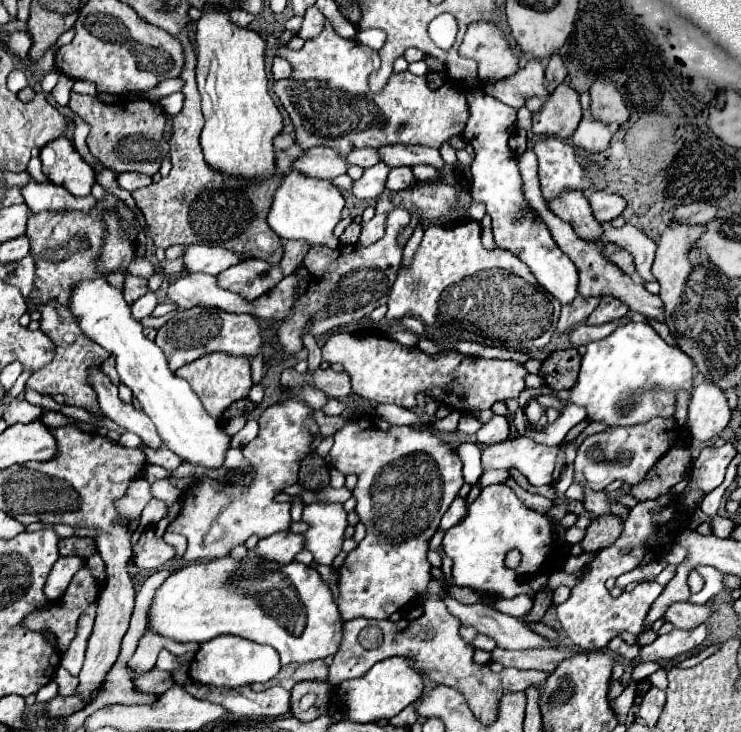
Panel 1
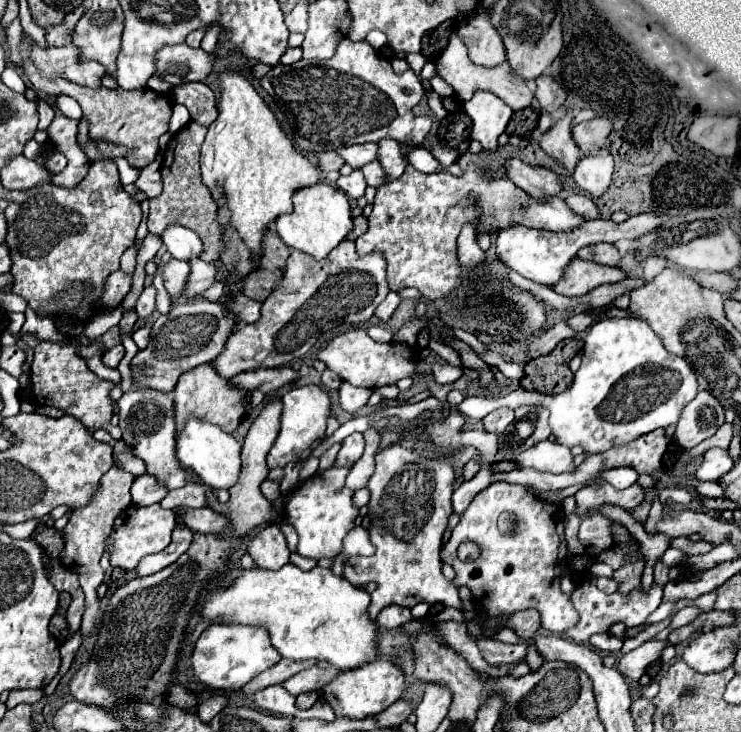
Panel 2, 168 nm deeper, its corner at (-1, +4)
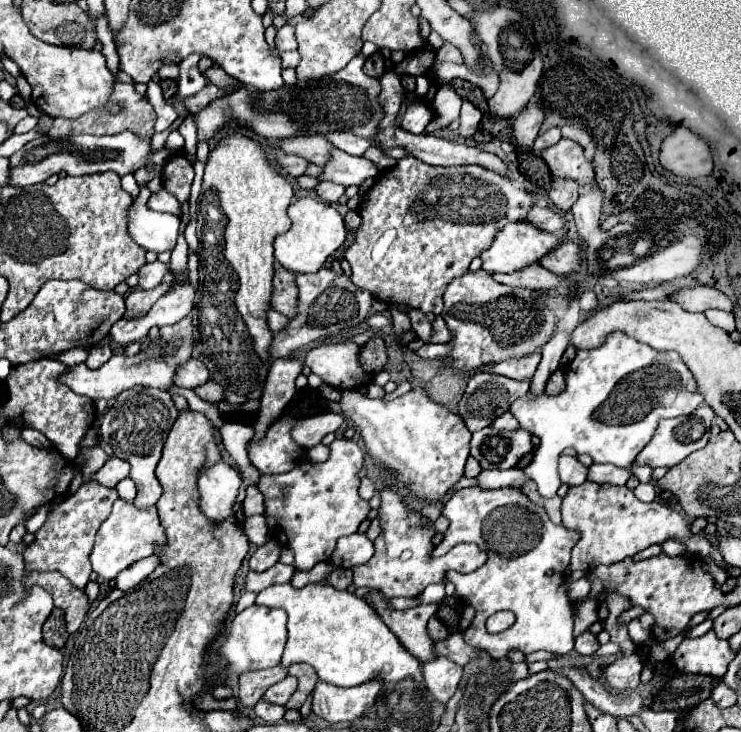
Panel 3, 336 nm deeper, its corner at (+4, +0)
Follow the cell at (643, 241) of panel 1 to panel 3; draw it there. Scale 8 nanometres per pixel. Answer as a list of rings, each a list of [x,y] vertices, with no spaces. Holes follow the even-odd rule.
[[[403,157],[389,173],[379,173],[373,189],[361,197],[359,215],[363,217],[363,223],[355,235],[355,243],[345,251],[345,259],[351,265],[351,279],[357,287],[371,291],[375,299],[385,305],[407,303],[423,313],[441,315],[443,293],[449,281],[465,273],[465,267],[493,245],[495,235],[507,223],[527,221],[531,207],[533,195],[529,191],[513,187],[511,179],[479,165],[435,167],[417,157]]]

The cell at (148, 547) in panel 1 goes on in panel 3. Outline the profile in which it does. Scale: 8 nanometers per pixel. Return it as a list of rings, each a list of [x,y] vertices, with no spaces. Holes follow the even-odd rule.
[[[115,501],[111,515],[105,519],[105,523],[99,527],[93,551],[89,555],[93,571],[101,575],[103,579],[113,579],[117,577],[125,567],[131,563],[153,555],[157,549],[165,547],[165,531],[161,527],[157,507],[147,507],[147,509],[137,509],[131,503],[125,501]]]

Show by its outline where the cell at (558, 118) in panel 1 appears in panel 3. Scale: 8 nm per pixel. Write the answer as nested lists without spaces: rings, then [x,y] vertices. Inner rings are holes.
[[[551,177],[551,181],[549,181],[549,197],[551,197],[553,205],[557,205],[559,209],[569,211],[573,201],[579,197],[579,183],[573,181],[573,179]]]

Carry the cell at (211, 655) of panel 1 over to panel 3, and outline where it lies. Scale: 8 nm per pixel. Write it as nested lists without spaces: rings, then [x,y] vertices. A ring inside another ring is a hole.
[[[251,605],[243,613],[235,615],[225,641],[217,651],[217,655],[225,663],[219,671],[241,675],[247,671],[275,667],[281,661],[281,653],[285,645],[285,621],[287,617],[283,609],[269,609],[269,607],[257,607],[257,605]]]

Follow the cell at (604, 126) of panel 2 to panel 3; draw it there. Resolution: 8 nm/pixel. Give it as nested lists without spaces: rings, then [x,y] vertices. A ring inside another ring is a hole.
[[[561,139],[557,145],[545,149],[541,157],[549,165],[551,173],[561,173],[561,177],[573,177],[575,181],[581,181],[581,185],[591,185],[595,181],[593,165],[585,157],[585,151],[577,141]]]

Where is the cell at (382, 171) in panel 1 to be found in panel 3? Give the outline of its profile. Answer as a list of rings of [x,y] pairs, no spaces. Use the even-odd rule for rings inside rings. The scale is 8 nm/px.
[[[323,181],[315,187],[317,195],[323,199],[323,201],[329,201],[329,203],[337,203],[341,199],[341,195],[345,195],[345,185],[337,185],[337,183],[331,183],[331,181]]]

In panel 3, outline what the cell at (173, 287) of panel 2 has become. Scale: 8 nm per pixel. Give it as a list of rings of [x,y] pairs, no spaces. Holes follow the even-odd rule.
[[[153,261],[141,267],[139,271],[139,287],[141,289],[155,289],[163,283],[163,277],[169,273],[169,267],[161,261]]]

